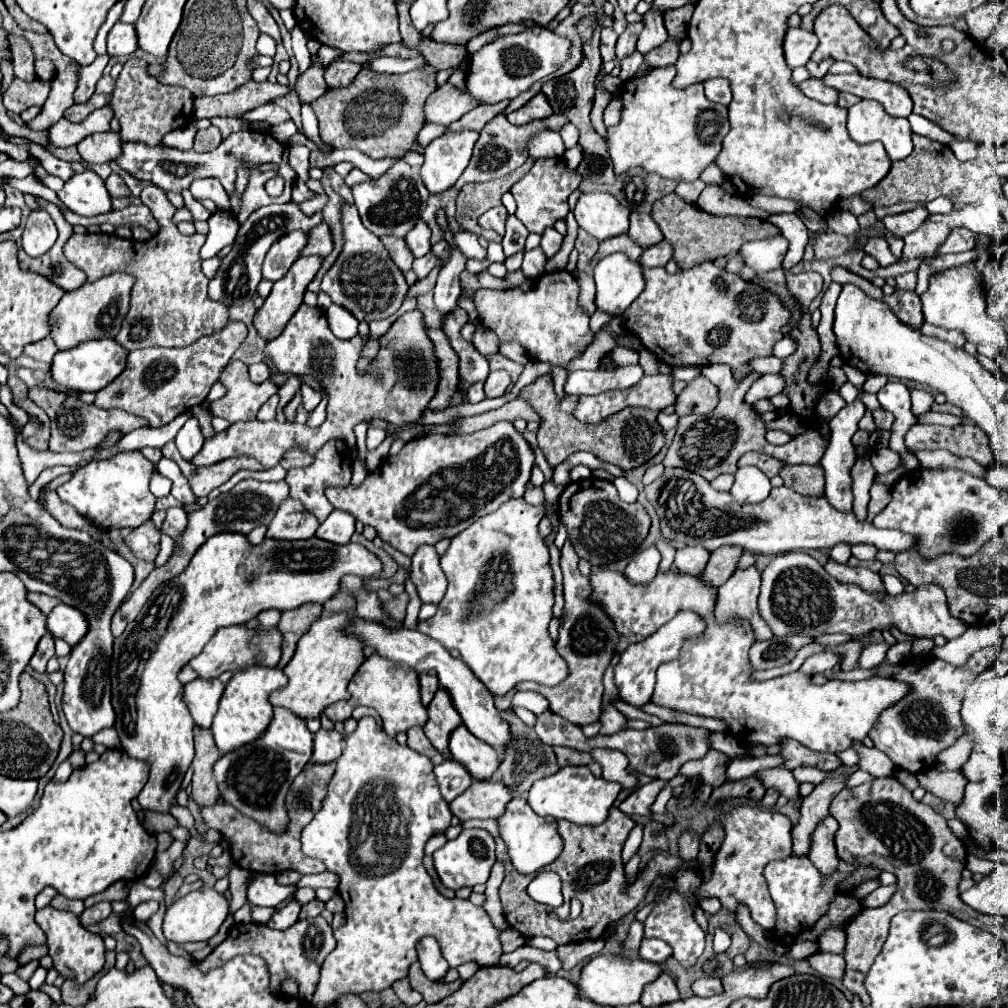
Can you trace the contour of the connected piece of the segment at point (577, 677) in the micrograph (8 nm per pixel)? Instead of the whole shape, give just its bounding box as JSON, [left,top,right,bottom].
[517,538,619,726]

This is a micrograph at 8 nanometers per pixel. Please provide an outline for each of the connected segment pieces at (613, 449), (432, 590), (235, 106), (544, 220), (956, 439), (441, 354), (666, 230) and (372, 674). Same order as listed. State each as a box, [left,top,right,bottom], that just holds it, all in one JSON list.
[[519,376,665,470],[411,546,447,604],[193,82,289,120],[511,158,581,234],[905,424,997,466],[425,328,459,410],[653,192,779,270],[325,654,427,736]]

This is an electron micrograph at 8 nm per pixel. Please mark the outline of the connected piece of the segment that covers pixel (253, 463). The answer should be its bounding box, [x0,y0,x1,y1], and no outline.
[163,442,263,498]

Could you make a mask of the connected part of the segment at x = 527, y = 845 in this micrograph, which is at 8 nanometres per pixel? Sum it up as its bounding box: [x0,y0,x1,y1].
[497,796,563,874]

